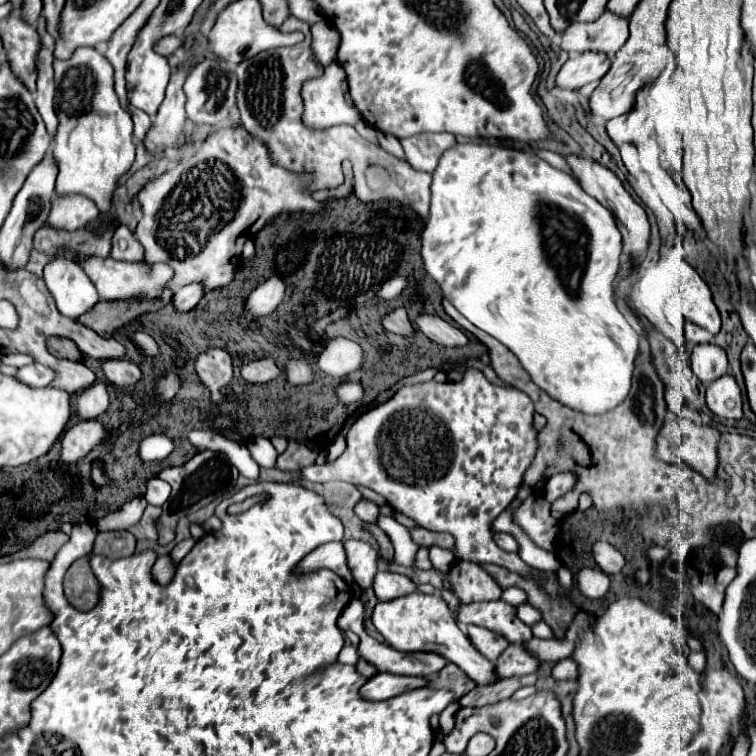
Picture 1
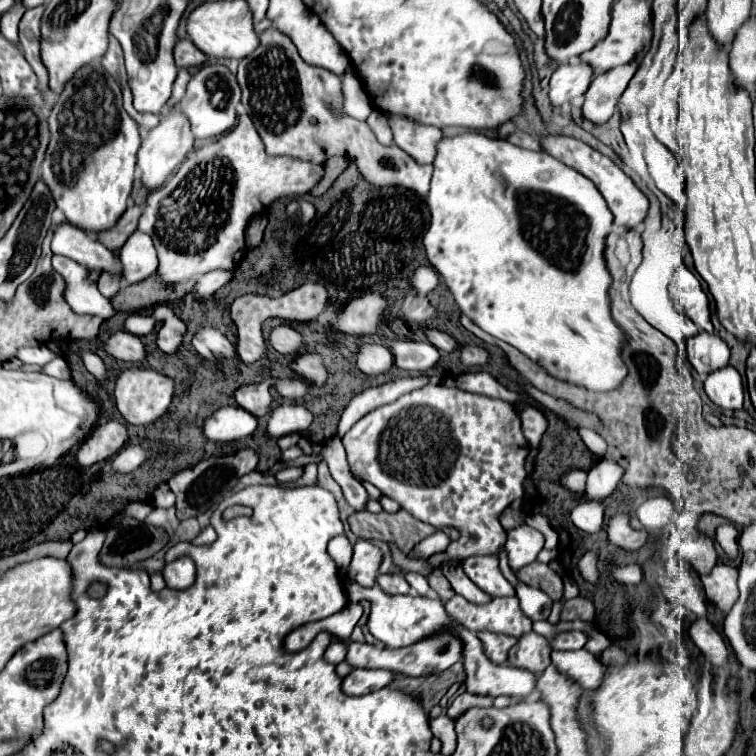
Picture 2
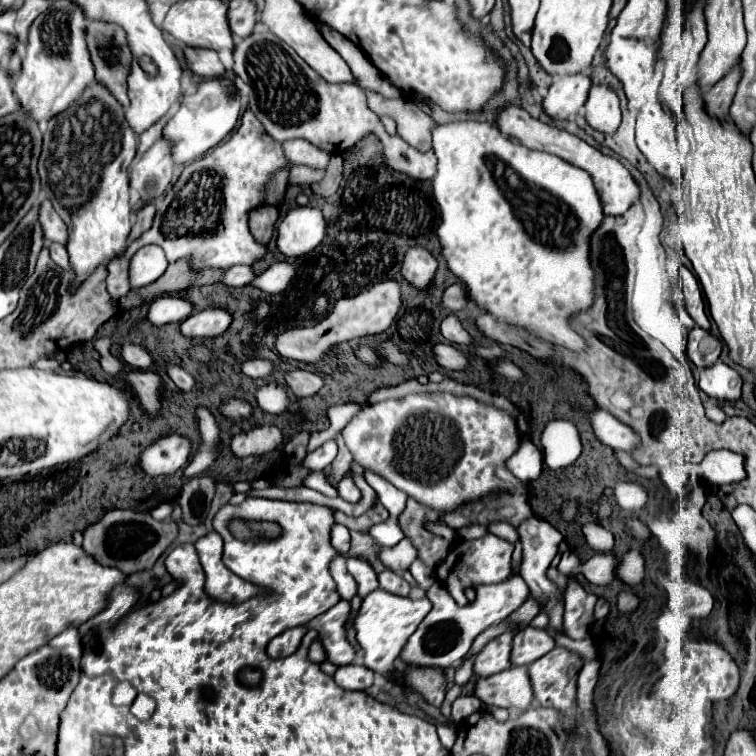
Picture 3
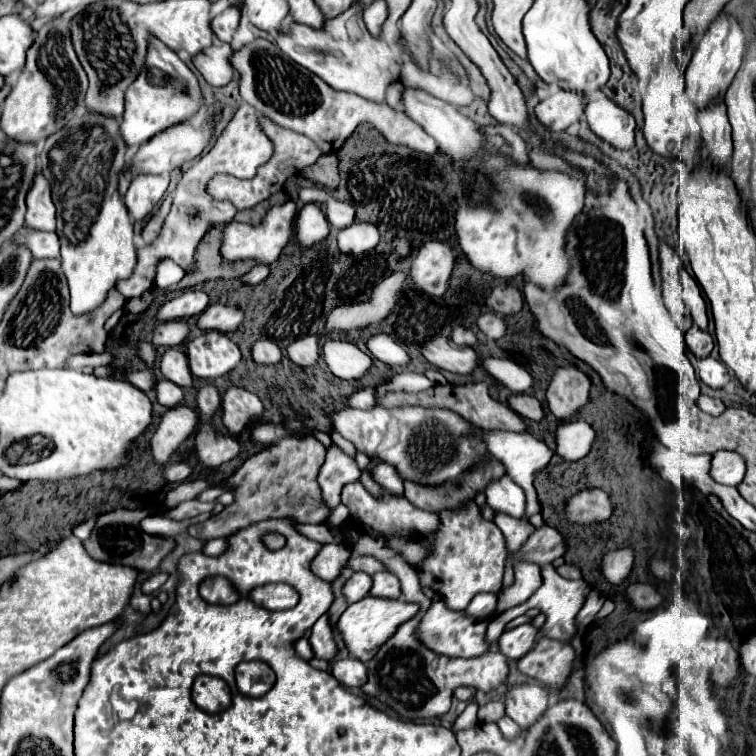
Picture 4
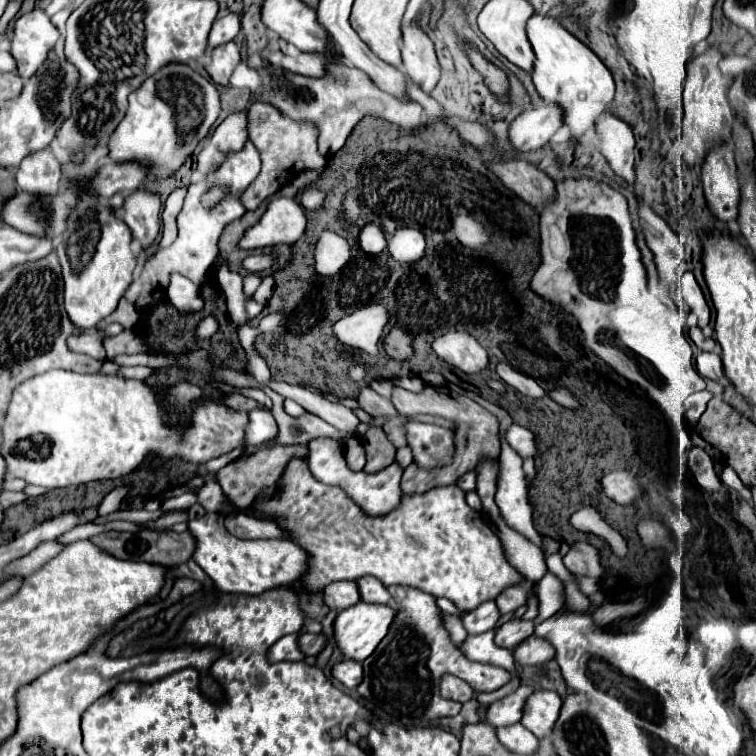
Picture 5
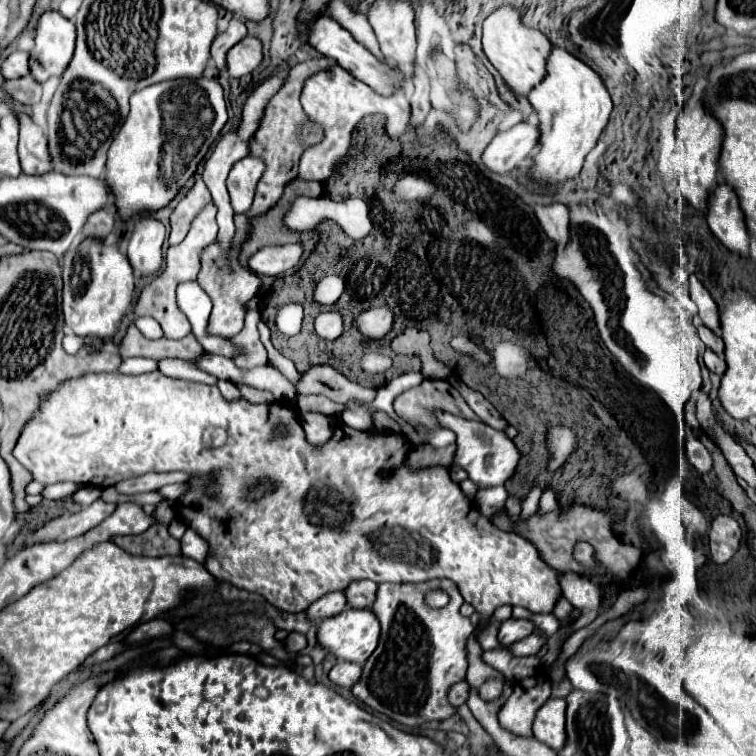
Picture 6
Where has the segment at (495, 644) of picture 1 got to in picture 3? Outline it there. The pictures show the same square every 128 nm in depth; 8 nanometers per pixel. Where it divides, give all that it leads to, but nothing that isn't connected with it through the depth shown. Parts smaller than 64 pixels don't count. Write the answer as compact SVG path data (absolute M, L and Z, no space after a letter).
M506 632L494 640L490 640L482 652L474 658L474 676L476 678L488 678L502 670L510 668L510 646L512 646L512 634Z

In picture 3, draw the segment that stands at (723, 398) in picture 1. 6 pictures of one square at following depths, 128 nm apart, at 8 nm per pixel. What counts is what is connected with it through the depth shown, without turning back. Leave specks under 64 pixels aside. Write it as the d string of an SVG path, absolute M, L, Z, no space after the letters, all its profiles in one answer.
M716 362L716 364L700 370L698 386L716 400L738 400L742 380L734 368L722 364L722 362Z

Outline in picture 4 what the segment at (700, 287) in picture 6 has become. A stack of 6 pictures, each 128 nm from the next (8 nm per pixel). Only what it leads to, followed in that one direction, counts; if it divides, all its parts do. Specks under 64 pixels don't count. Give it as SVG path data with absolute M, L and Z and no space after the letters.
M684 268L680 272L680 280L682 280L682 298L684 298L686 306L690 308L694 322L704 330L708 326L708 310L706 310L706 302L704 302L702 294L700 294L700 286Z

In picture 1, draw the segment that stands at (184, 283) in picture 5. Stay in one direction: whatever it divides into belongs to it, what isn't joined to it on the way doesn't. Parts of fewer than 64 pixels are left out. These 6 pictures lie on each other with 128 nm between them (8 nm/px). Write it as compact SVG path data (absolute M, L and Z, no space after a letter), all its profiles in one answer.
M120 224L114 232L112 240L112 254L114 260L130 260L130 262L144 262L144 250L140 248L140 240L136 240L134 232Z

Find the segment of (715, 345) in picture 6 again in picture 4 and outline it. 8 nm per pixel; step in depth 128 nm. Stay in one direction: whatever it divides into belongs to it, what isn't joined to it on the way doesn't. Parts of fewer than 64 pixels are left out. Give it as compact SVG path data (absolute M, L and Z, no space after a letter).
M696 324L686 332L686 344L696 358L704 358L712 352L714 340L706 330L700 330Z

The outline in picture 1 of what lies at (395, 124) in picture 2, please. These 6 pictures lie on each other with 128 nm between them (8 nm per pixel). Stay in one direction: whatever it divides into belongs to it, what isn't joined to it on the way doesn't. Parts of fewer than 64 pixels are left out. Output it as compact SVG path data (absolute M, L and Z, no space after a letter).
M424 132L420 136L404 138L404 140L400 140L400 144L402 144L406 160L410 162L412 168L424 170L424 172L434 172L442 152L452 148L456 144L456 140L452 134Z

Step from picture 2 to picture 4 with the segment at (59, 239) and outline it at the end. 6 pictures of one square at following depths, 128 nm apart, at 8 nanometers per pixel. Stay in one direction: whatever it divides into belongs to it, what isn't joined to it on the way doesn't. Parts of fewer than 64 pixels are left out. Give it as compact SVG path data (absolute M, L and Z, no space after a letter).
M38 170L34 180L32 180L32 188L28 190L26 196L26 224L34 230L54 230L56 228L56 206L52 202L52 188L46 176L42 176L42 172Z

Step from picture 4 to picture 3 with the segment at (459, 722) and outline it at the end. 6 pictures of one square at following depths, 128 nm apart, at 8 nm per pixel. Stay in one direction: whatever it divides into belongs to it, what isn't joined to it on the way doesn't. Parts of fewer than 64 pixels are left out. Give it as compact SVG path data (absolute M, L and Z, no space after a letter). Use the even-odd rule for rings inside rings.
M472 658L462 660L461 663L455 668L454 681L456 684L463 686L468 683L473 673ZM451 721L450 725L438 725L437 726L437 734L442 742L442 745L448 750L454 746L457 729L453 729L453 722Z

